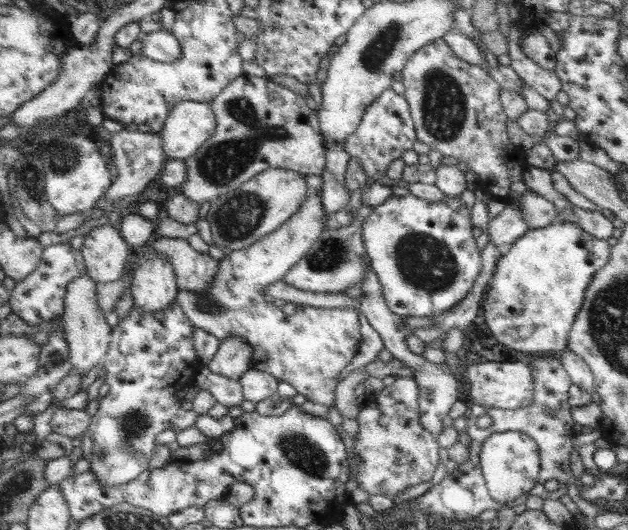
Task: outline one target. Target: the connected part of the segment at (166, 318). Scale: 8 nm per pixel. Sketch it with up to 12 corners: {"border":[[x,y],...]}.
{"border":[[179,302],[113,330],[111,390],[81,438],[103,486],[147,472],[205,364]]}

